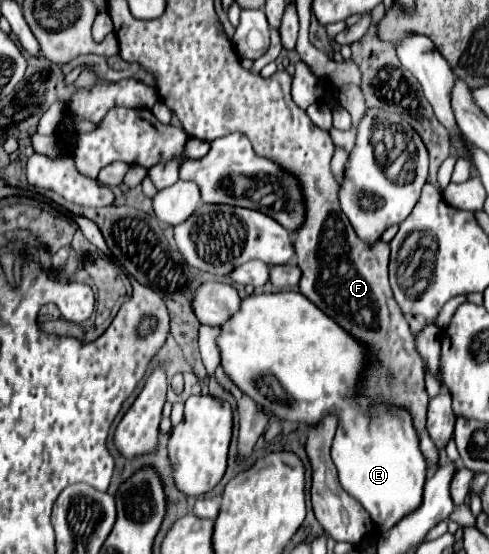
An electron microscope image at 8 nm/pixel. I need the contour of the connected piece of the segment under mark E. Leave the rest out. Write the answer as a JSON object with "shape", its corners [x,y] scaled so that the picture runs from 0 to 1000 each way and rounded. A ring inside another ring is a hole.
{"shape":[[[538,527],[497,538],[493,560],[452,588],[444,628],[452,635],[452,661],[481,697],[571,755],[644,765],[644,758],[656,758],[665,747],[685,744],[693,751],[677,823],[693,848],[697,877],[746,913],[779,960],[796,957],[861,913],[873,838],[853,801],[840,747],[824,736],[771,733],[771,740],[751,755],[746,740],[755,740],[755,733],[742,733],[742,718],[726,715],[730,679],[742,671],[751,653],[746,628],[726,610],[714,610],[706,596],[693,596],[693,588],[616,527]]]}

